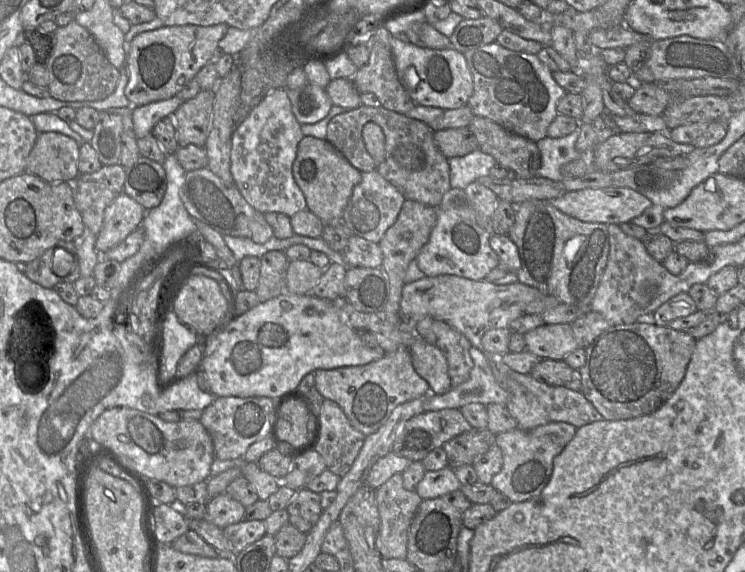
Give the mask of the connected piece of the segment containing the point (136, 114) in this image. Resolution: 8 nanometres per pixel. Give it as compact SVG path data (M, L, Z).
M175 95L146 105L132 106L132 116L128 123L133 127L136 138L152 134L155 124L165 117L172 117L182 103L181 99Z

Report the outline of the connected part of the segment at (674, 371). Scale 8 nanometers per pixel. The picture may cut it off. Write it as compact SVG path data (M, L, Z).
M656 324L610 326L585 349L585 364L577 371L582 383L581 393L608 421L629 420L653 413L682 382L695 344L696 340L688 333Z

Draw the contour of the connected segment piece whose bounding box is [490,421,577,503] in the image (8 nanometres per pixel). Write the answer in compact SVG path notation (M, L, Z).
M550 421L531 430L515 429L497 434L495 445L501 449L503 464L490 484L513 503L539 499L551 478L555 457L573 439L576 430L572 424Z

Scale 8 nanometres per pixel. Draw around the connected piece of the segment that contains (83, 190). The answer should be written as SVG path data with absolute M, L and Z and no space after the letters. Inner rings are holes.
M102 165L92 173L80 174L72 183L73 199L83 223L95 235L103 225L104 210L123 192L126 169L120 165Z

